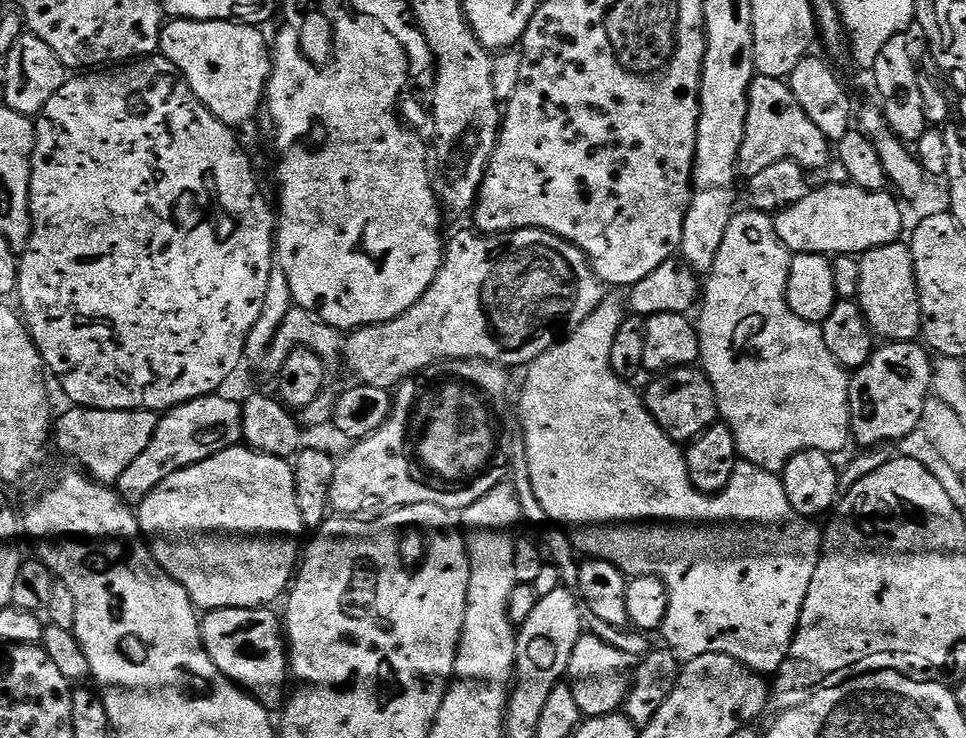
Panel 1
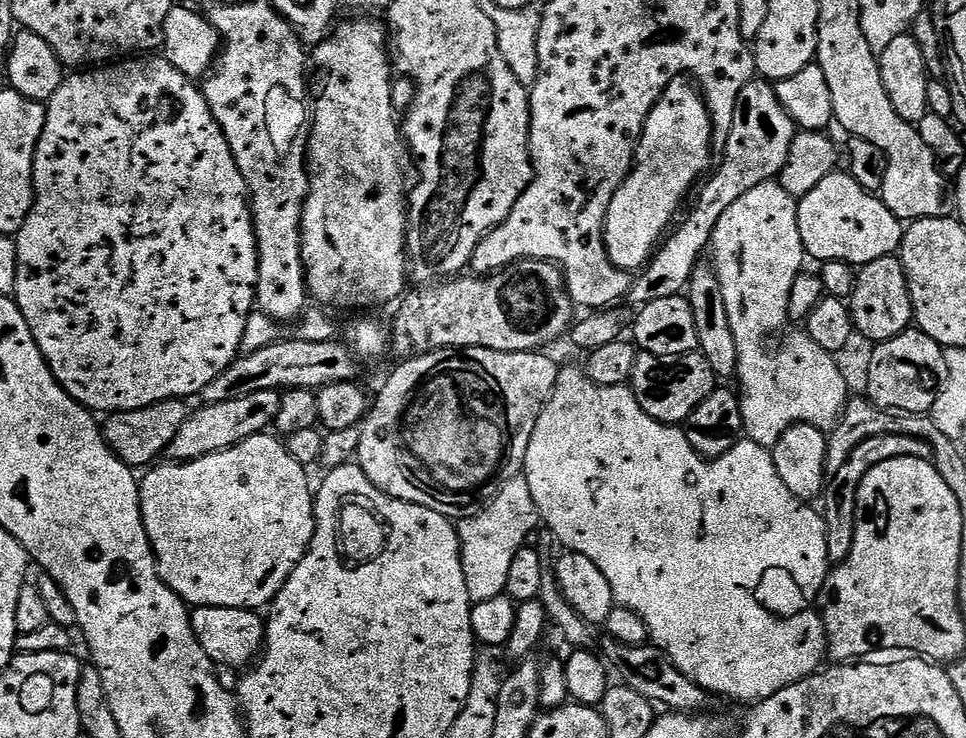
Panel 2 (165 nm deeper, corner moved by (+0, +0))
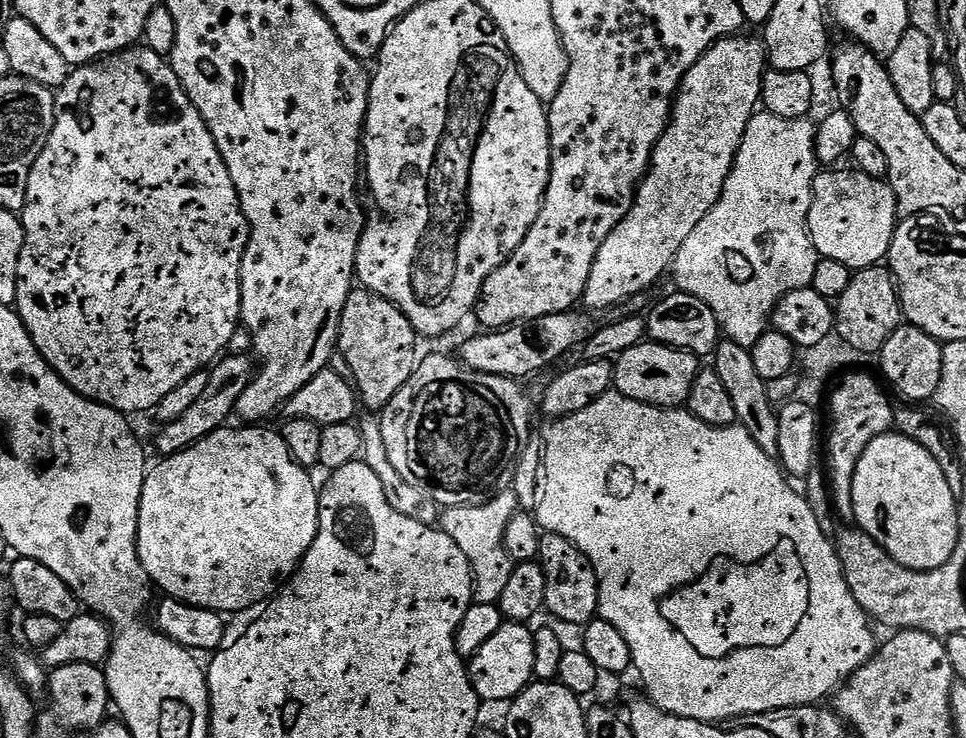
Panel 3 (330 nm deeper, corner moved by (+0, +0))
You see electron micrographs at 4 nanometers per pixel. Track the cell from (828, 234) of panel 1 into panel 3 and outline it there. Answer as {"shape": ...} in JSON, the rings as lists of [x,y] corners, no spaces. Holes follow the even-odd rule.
{"shape":[[[840,170],[821,171],[812,187],[812,205],[808,215],[810,238],[823,259],[842,262],[842,266],[853,270],[879,265],[887,257],[898,223],[896,195],[892,185],[888,183],[887,179],[875,180],[859,170],[836,171]]]}

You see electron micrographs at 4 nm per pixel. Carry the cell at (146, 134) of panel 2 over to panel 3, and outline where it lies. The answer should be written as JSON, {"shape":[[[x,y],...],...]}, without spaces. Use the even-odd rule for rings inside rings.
{"shape":[[[133,46],[125,48],[123,52],[116,52],[112,56],[106,56],[103,60],[95,61],[77,67],[69,75],[67,82],[55,93],[56,97],[56,125],[48,139],[48,145],[42,150],[38,162],[34,162],[30,182],[28,183],[28,193],[24,203],[22,219],[24,222],[24,245],[22,246],[22,258],[18,258],[18,294],[16,295],[15,311],[20,314],[20,321],[26,326],[34,346],[44,356],[44,361],[53,368],[59,376],[77,392],[79,396],[84,396],[87,400],[95,400],[98,404],[104,404],[112,408],[115,412],[133,414],[132,412],[151,413],[174,390],[174,386],[182,386],[186,378],[190,378],[195,372],[203,372],[227,349],[230,338],[234,338],[236,329],[241,323],[240,319],[240,267],[244,251],[248,245],[248,219],[244,216],[244,211],[240,208],[240,196],[236,192],[234,182],[230,178],[230,170],[226,170],[226,162],[194,102],[186,94],[178,74],[172,69],[171,63],[165,57],[159,56],[154,50],[147,46]]]}

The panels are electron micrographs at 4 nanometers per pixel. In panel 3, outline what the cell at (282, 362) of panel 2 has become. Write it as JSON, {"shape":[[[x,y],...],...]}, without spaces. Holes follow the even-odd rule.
{"shape":[[[228,354],[208,372],[206,390],[202,390],[202,395],[178,418],[174,418],[174,422],[164,424],[161,432],[157,434],[156,448],[160,451],[161,457],[173,456],[186,450],[192,444],[207,438],[211,432],[217,432],[219,428],[229,423],[228,415],[230,417],[233,415],[238,398],[242,398],[246,386],[250,386],[250,382],[258,374],[257,365],[254,360],[252,364],[251,359],[253,360],[253,357],[248,354],[242,356]]]}

